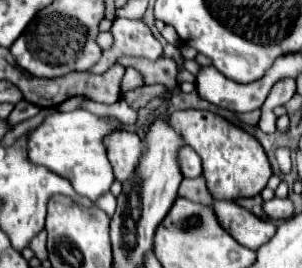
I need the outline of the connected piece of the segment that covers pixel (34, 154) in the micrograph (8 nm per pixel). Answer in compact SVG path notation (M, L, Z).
M79 109L71 113L53 111L43 119L39 127L29 131L27 135L27 159L33 165L45 165L49 171L65 177L73 183L73 189L91 201L97 201L103 193L109 191L115 177L111 175L111 165L105 153L103 137L117 129L119 123L115 119L101 119L93 113Z

